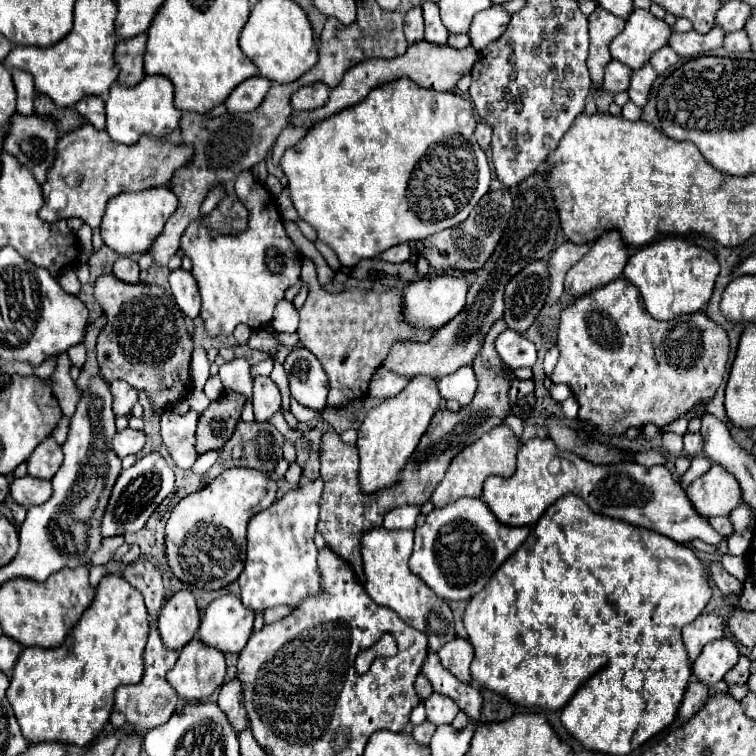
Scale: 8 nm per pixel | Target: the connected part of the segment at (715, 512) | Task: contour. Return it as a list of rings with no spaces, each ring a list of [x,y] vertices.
[[[712,466],[686,488],[690,504],[700,516],[726,516],[742,500],[742,490],[736,478],[722,466]]]

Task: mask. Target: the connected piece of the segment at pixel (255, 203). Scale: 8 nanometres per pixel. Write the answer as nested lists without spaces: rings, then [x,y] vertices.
[[[250,170],[240,172],[236,194],[248,208],[246,232],[220,236],[197,220],[186,228],[180,240],[180,250],[192,260],[192,276],[198,282],[202,298],[200,318],[204,320],[208,336],[232,334],[238,324],[246,324],[254,330],[268,326],[276,302],[280,302],[286,288],[300,278],[302,258],[284,230],[274,196],[252,176]]]

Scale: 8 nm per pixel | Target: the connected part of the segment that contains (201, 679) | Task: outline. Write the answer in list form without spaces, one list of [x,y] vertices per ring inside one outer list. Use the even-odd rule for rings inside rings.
[[[192,638],[178,656],[176,666],[168,672],[166,680],[174,686],[182,700],[206,700],[224,680],[226,662],[224,654],[216,648]]]

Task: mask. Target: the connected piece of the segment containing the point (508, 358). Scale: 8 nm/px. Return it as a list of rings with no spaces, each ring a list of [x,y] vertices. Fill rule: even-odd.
[[[504,330],[494,340],[494,348],[496,348],[498,356],[502,358],[502,362],[512,370],[516,370],[516,368],[532,368],[534,362],[536,362],[534,344],[530,340],[526,340],[518,332]]]

